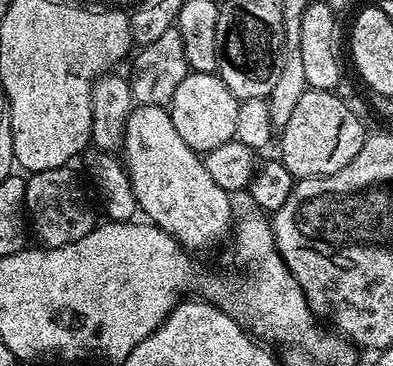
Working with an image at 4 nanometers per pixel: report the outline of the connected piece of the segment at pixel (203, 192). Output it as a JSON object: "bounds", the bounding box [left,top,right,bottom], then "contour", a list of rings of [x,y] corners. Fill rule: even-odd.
{"bounds":[122,105,233,248],"contour":[[[154,105],[133,106],[124,126],[123,151],[122,162],[130,177],[130,185],[134,189],[137,208],[147,222],[162,228],[170,237],[174,237],[181,248],[200,247],[218,238],[223,233],[224,227],[233,222],[232,203],[228,200],[231,199],[229,192],[224,191],[222,185],[214,185],[210,173],[206,173],[206,165],[201,156],[192,151],[190,145],[182,141],[178,129],[174,129],[174,121],[167,109]]]}

